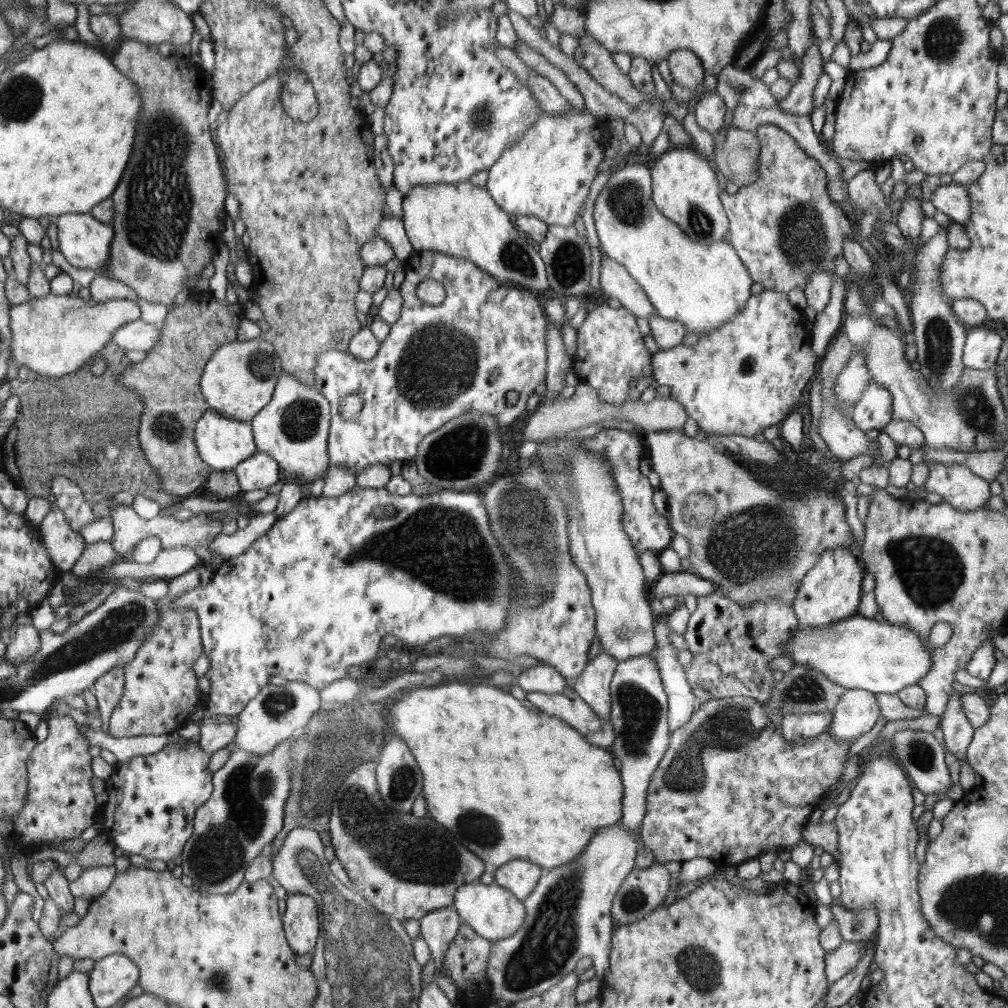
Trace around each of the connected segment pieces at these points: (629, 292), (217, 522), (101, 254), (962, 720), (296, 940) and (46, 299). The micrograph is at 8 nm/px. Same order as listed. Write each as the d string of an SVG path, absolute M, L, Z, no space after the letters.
M607 254L601 256L599 286L609 300L617 300L621 308L629 310L633 316L647 320L657 314L649 300L645 298L641 286L629 276L629 272L621 264L611 260Z
M111 504L111 524L113 524L113 540L111 546L117 552L117 556L129 556L129 552L133 552L137 548L137 544L143 538L149 536L157 536L161 540L161 548L191 548L195 550L195 554L203 560L203 564L211 564L213 556L209 554L207 546L209 542L221 532L221 524L223 524L225 514L193 514L187 520L175 520L173 516L163 518L163 514L151 518L151 520L141 520L131 506L125 504Z
M89 212L87 214L67 214L55 218L57 224L57 244L59 252L65 256L65 260L75 268L91 268L95 274L103 274L109 264L111 244L113 244L113 226L105 226L103 222L97 222Z
M951 690L951 694L947 696L947 706L945 706L945 712L939 718L939 726L941 726L941 732L943 732L945 748L957 760L965 760L967 746L973 740L975 728L971 728L967 718L963 716L963 710L961 710L961 696L963 694L953 694L953 692L955 690Z
M287 894L283 912L283 930L287 932L287 944L297 956L311 954L317 944L317 902L311 896Z
M47 294L39 300L29 300L11 306L11 358L17 366L27 366L41 378L61 378L77 372L87 360L99 354L111 340L113 332L123 324L139 320L137 300L109 300L95 304L77 296Z

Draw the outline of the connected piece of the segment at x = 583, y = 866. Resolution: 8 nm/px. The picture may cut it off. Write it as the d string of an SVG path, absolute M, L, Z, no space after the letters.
M619 820L609 828L595 832L595 836L583 848L583 852L575 856L571 862L551 870L541 870L541 878L537 886L523 900L523 906L525 906L523 926L513 936L505 940L497 940L491 946L485 972L487 972L487 982L489 982L489 992L493 996L493 1002L511 1006L531 996L539 996L547 992L551 986L555 986L559 980L563 980L569 972L573 972L577 962L585 956L593 960L595 978L603 980L609 974L611 936L613 936L613 930L617 928L617 924L611 918L611 904L621 882L635 868L635 854L639 848L641 848L641 836L625 830L623 822Z

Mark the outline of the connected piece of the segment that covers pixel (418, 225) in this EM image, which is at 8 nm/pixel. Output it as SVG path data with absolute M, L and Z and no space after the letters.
M471 180L459 184L417 186L405 198L401 198L403 230L415 252L431 250L447 256L469 260L499 284L513 286L521 292L533 292L541 298L547 292L549 280L545 264L535 244L531 244L511 222L485 188L471 186Z

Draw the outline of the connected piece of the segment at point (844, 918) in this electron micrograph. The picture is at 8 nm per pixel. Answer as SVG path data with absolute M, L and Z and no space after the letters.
M841 904L831 906L833 920L841 932L845 942L863 942L873 936L879 928L875 908L859 908L859 910L845 910Z

